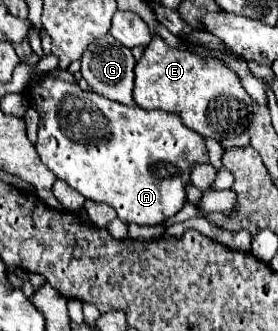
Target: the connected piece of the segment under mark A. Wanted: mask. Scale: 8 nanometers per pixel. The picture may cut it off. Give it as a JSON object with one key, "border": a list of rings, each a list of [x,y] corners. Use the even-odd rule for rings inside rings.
{"border":[[[38,75],[28,89],[28,103],[40,113],[36,151],[42,163],[86,199],[106,203],[116,209],[124,223],[158,225],[174,217],[186,205],[186,185],[190,183],[192,167],[196,163],[210,163],[204,137],[188,129],[174,113],[128,107],[104,99],[98,93],[86,93],[74,83],[56,81],[42,75]]]}

